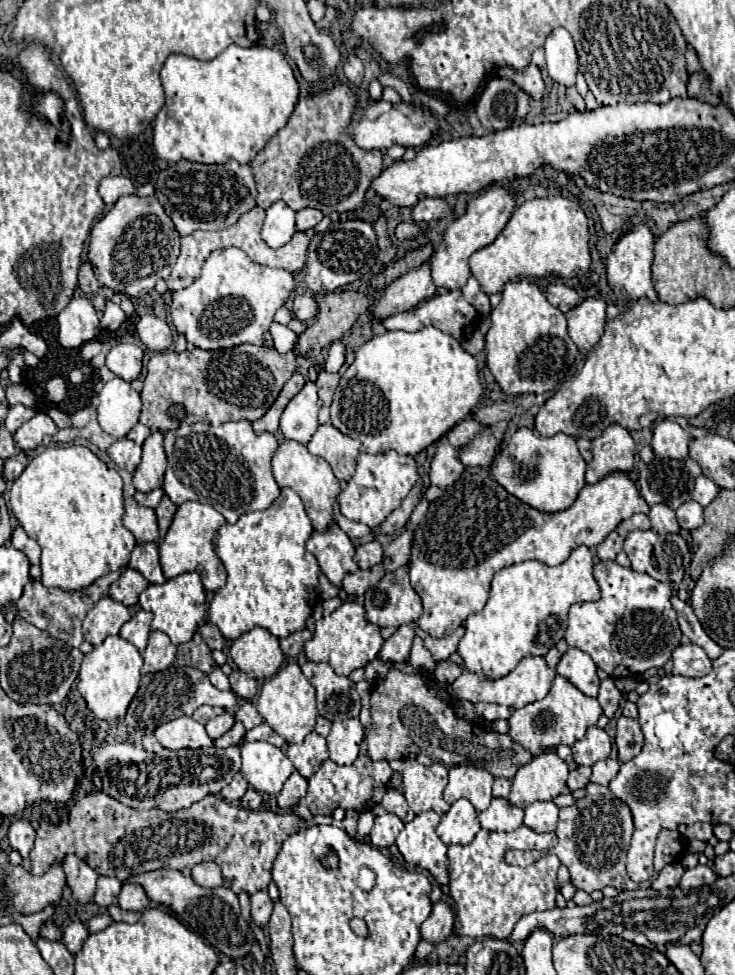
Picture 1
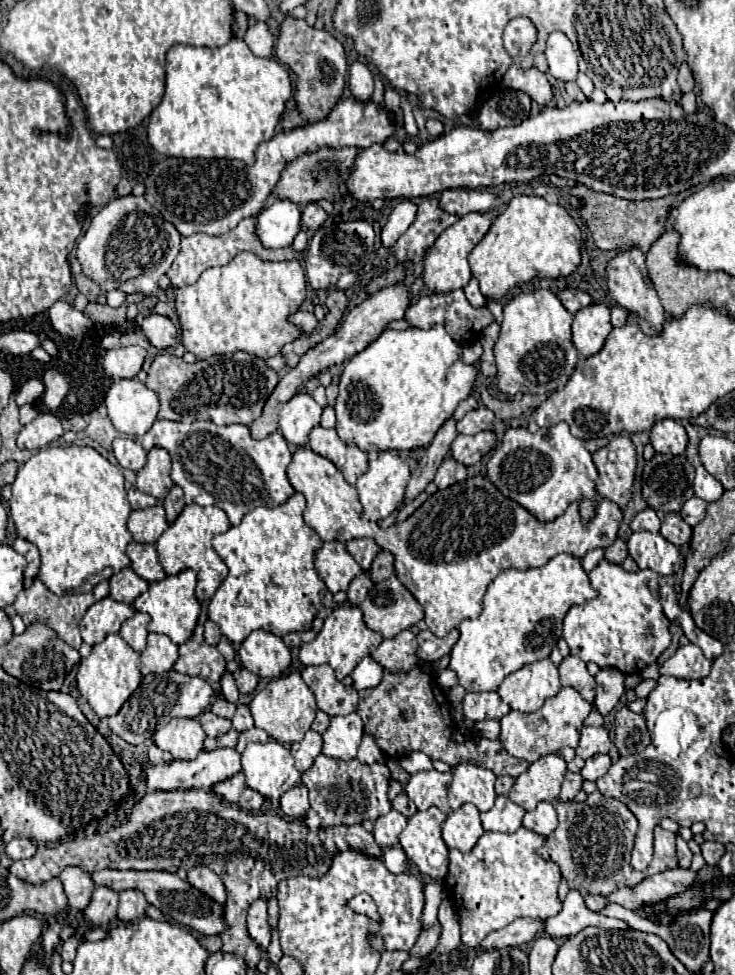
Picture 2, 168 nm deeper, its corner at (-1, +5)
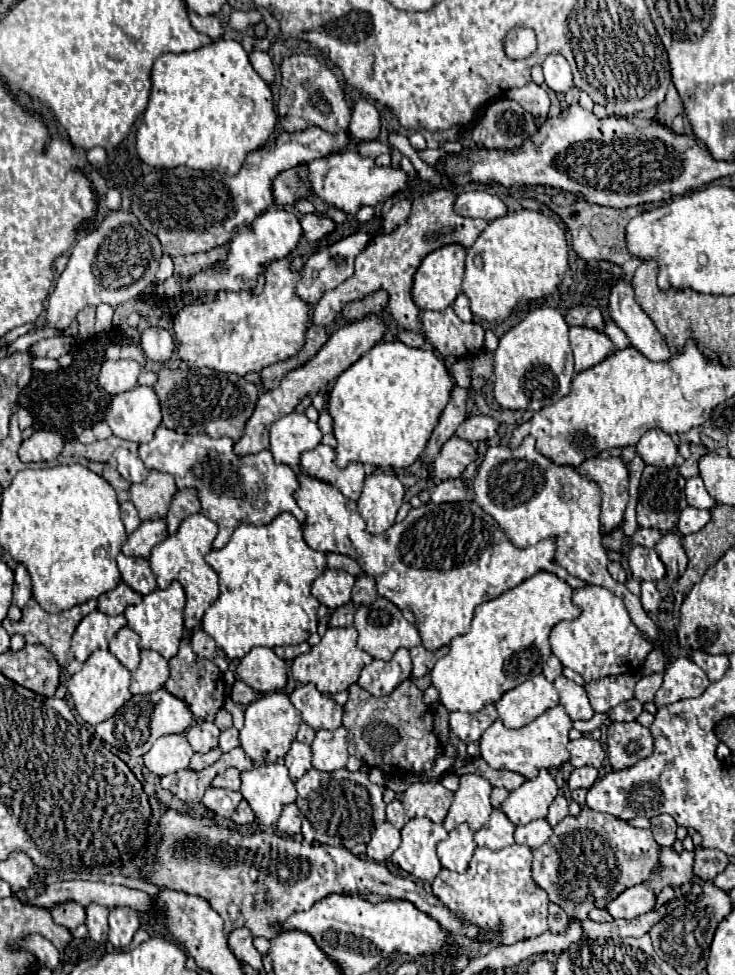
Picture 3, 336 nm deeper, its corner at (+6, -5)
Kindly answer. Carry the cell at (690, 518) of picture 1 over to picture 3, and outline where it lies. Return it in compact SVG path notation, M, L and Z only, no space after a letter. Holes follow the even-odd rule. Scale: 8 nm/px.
M687 506L687 508L681 512L681 516L679 516L677 530L679 530L679 534L687 536L687 534L691 534L691 532L701 530L701 528L709 522L709 518L711 518L711 512L709 512L709 510L699 510L699 508L689 508L689 506Z

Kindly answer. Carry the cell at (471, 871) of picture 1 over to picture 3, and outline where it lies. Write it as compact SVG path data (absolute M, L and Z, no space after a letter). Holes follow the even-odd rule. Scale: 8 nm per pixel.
M513 844L501 850L477 848L469 868L463 874L443 868L435 882L433 894L451 910L451 914L463 924L475 924L477 928L499 928L499 940L479 940L495 944L515 944L539 936L547 930L547 892L531 878L531 848Z

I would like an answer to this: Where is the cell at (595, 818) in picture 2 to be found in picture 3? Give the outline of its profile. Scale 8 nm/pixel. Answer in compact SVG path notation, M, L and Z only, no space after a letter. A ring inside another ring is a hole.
M583 808L579 816L563 818L553 828L553 836L533 850L533 880L549 894L549 900L559 904L569 916L585 920L593 908L605 908L623 890L647 882L651 872L659 868L659 850L661 846L655 842L651 830L633 828L621 818Z

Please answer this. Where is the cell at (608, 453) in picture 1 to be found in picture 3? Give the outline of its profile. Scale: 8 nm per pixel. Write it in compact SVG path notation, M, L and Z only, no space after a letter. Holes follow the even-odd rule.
M591 458L579 466L579 472L595 480L603 494L601 532L607 534L623 522L629 500L629 470L621 458Z

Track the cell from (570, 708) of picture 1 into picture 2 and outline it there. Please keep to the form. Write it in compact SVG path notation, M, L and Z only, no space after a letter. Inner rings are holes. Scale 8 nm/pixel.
M562 688L554 698L548 698L544 706L532 714L522 714L518 710L508 712L500 720L500 742L510 756L522 758L532 764L540 756L556 754L566 746L576 748L580 740L582 722L590 714L590 710L592 706L574 688Z

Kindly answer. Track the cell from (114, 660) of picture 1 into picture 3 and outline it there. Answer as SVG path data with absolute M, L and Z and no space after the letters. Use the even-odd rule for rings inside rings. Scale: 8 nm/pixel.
M95 650L87 658L83 668L71 676L71 680L67 682L67 688L75 702L75 710L79 710L79 716L87 724L97 726L109 720L131 698L129 680L131 680L131 672L109 650Z

